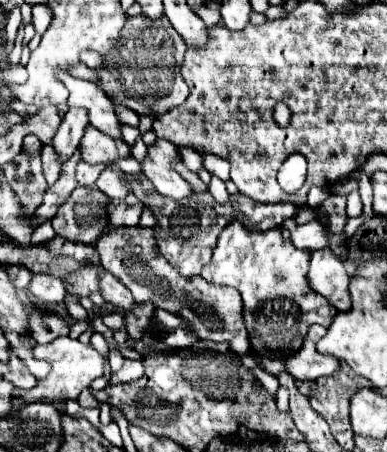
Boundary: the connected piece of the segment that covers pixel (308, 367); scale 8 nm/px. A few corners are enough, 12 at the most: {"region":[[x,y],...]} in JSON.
{"region":[[312,326],[286,368],[296,380],[316,380],[340,368],[316,350],[326,334]]}

